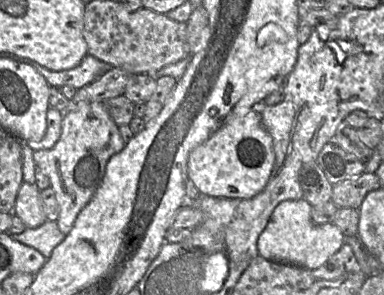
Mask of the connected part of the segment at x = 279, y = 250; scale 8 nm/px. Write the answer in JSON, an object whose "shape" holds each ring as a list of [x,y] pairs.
{"shape":[[[286,200],[274,209],[257,241],[258,255],[305,269],[318,269],[345,244],[345,236],[332,224],[317,224],[311,217],[312,206],[305,200]]]}

